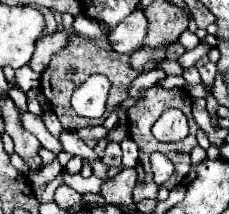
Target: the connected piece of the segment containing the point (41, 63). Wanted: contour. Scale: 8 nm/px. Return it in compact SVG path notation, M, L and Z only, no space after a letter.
M58 32L58 34L48 34L48 36L40 36L40 40L36 40L36 48L34 48L34 56L28 62L28 66L34 72L44 72L52 54L58 52L60 48L64 48L68 38L68 32Z

